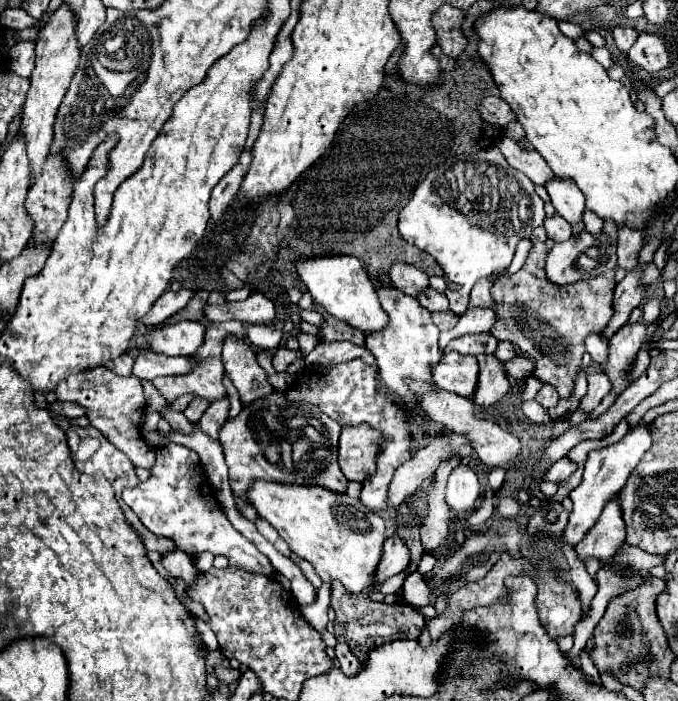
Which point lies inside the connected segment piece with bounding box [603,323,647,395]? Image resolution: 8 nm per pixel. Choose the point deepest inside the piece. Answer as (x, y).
(623, 347)

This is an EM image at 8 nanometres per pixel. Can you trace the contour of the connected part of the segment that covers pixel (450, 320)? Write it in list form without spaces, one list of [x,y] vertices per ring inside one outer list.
[[[451,311],[449,313],[433,313],[433,321],[443,331],[443,329],[453,329],[458,323],[459,317],[455,317]]]

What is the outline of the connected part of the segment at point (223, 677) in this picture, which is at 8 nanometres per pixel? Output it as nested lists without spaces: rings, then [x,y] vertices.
[[[225,659],[221,665],[215,667],[215,675],[217,675],[217,679],[219,679],[221,683],[225,683],[225,685],[237,683],[237,681],[241,679],[241,671],[239,671],[239,669],[233,669],[227,659]]]

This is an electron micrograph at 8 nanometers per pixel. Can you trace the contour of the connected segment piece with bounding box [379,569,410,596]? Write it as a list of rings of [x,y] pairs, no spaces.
[[[405,569],[401,573],[394,577],[388,579],[383,585],[379,587],[379,590],[386,596],[398,591],[402,588],[405,578],[410,574],[410,572]]]

